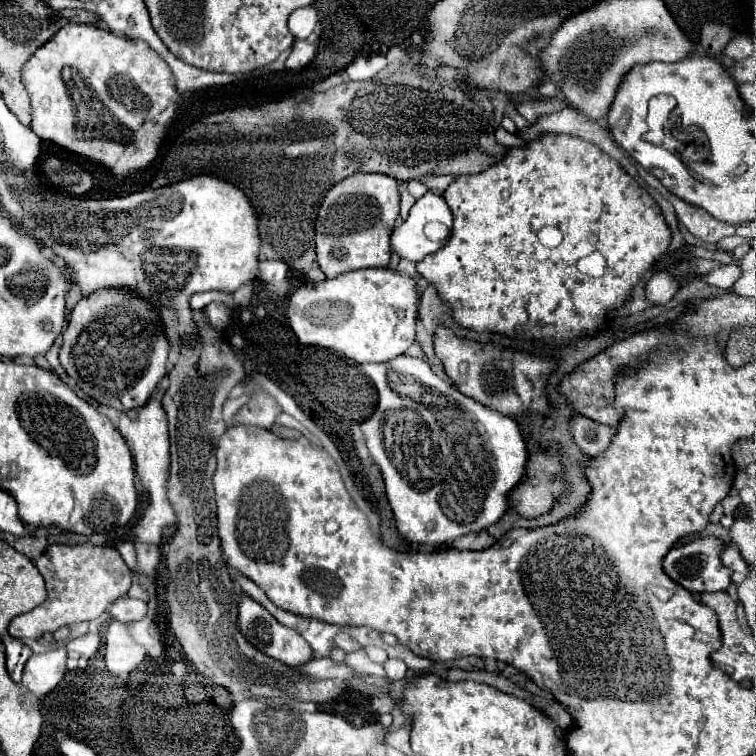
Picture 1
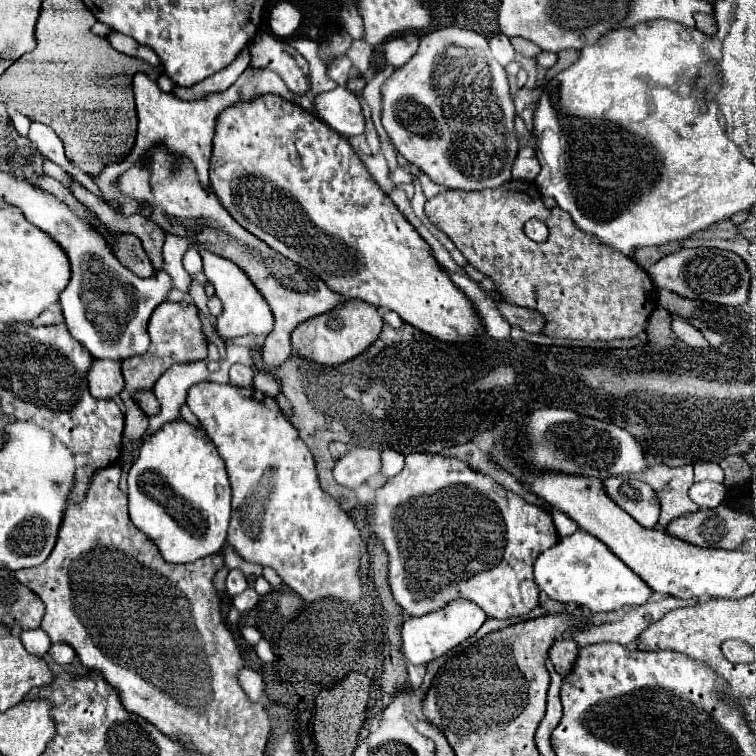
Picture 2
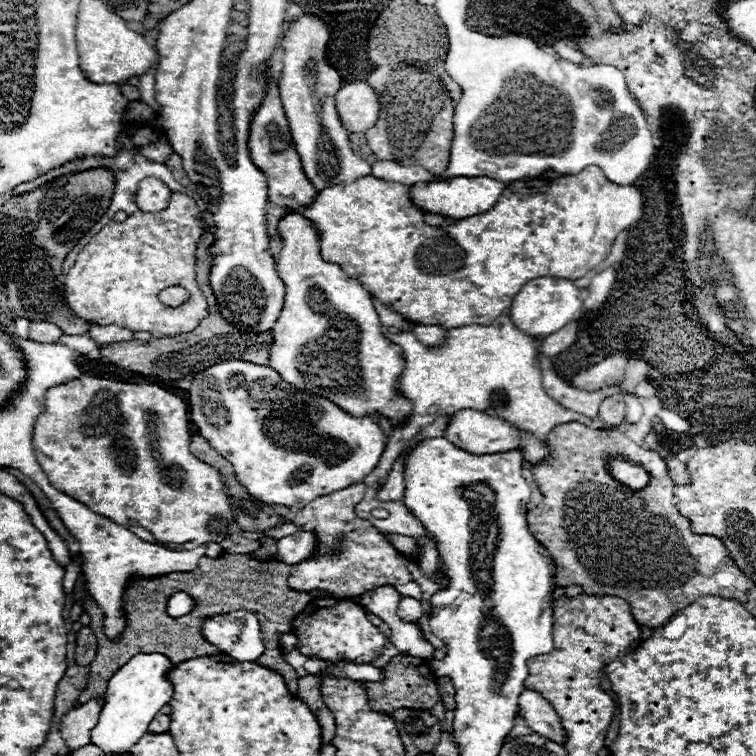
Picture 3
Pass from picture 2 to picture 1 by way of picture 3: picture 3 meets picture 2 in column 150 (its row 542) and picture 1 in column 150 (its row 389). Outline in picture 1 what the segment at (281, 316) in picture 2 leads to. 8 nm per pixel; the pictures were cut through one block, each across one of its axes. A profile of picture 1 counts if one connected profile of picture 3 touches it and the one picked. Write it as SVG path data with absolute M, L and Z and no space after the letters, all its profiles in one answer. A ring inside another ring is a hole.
M66 24L62 30L58 30L58 34L54 38L50 38L44 46L40 46L34 56L26 62L26 66L22 68L22 84L26 86L28 94L30 94L30 100L32 100L32 122L30 122L30 128L42 138L42 140L48 140L48 142L54 142L70 152L76 152L80 156L86 156L94 162L100 162L104 164L106 168L112 170L112 174L116 176L128 176L128 174L140 174L148 168L148 164L152 164L152 160L156 158L158 154L158 148L166 136L166 130L170 126L170 122L174 120L176 116L176 110L178 110L178 102L180 102L180 96L174 88L174 78L170 74L170 68L142 42L142 40L128 40L128 38L120 38L112 32L106 32L102 28L96 28L96 26L88 26L88 24Z

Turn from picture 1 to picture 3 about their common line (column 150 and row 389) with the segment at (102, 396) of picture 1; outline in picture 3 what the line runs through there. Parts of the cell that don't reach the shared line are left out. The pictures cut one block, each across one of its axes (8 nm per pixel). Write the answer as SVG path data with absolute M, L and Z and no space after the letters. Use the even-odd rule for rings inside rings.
M290 210L280 220L282 252L278 274L286 286L286 298L280 318L272 328L274 344L270 348L270 368L300 390L310 390L330 398L348 414L384 414L394 424L410 416L410 402L394 390L404 356L398 346L388 342L380 330L380 320L372 294L346 276L340 266L328 264L320 256L314 226L302 218L304 210ZM322 368L322 370L306 370ZM338 382L338 384L320 384Z

